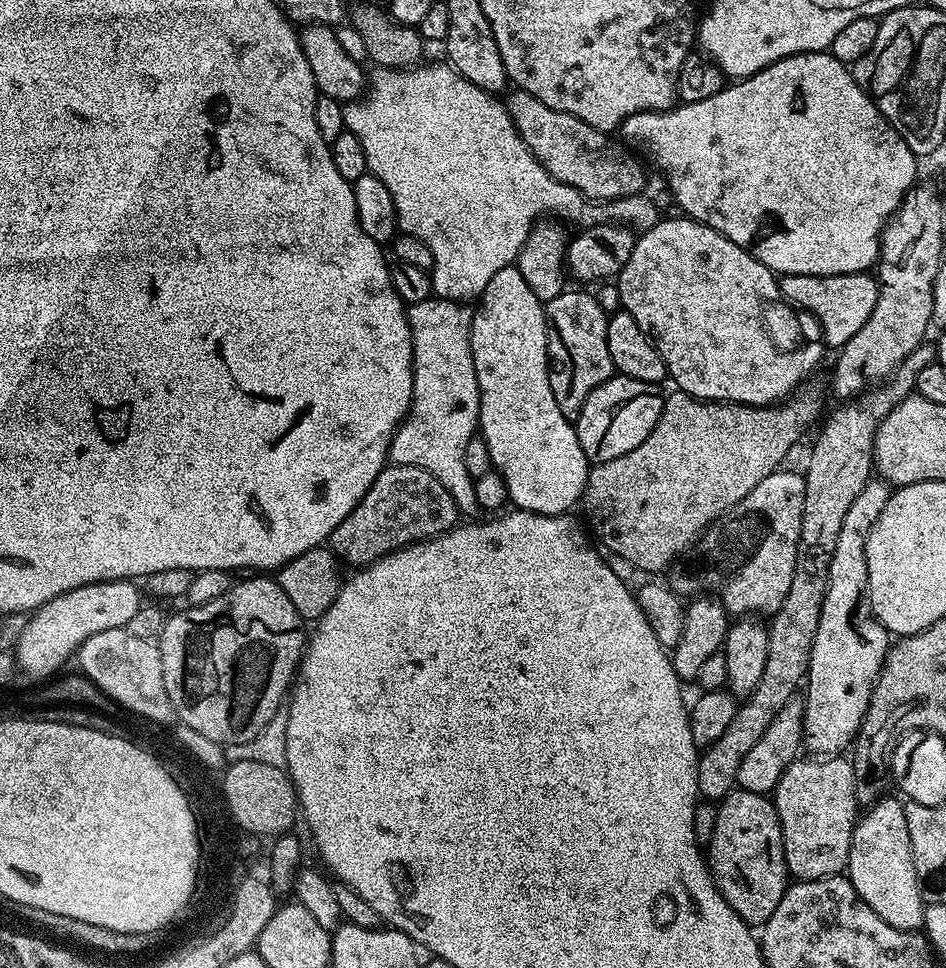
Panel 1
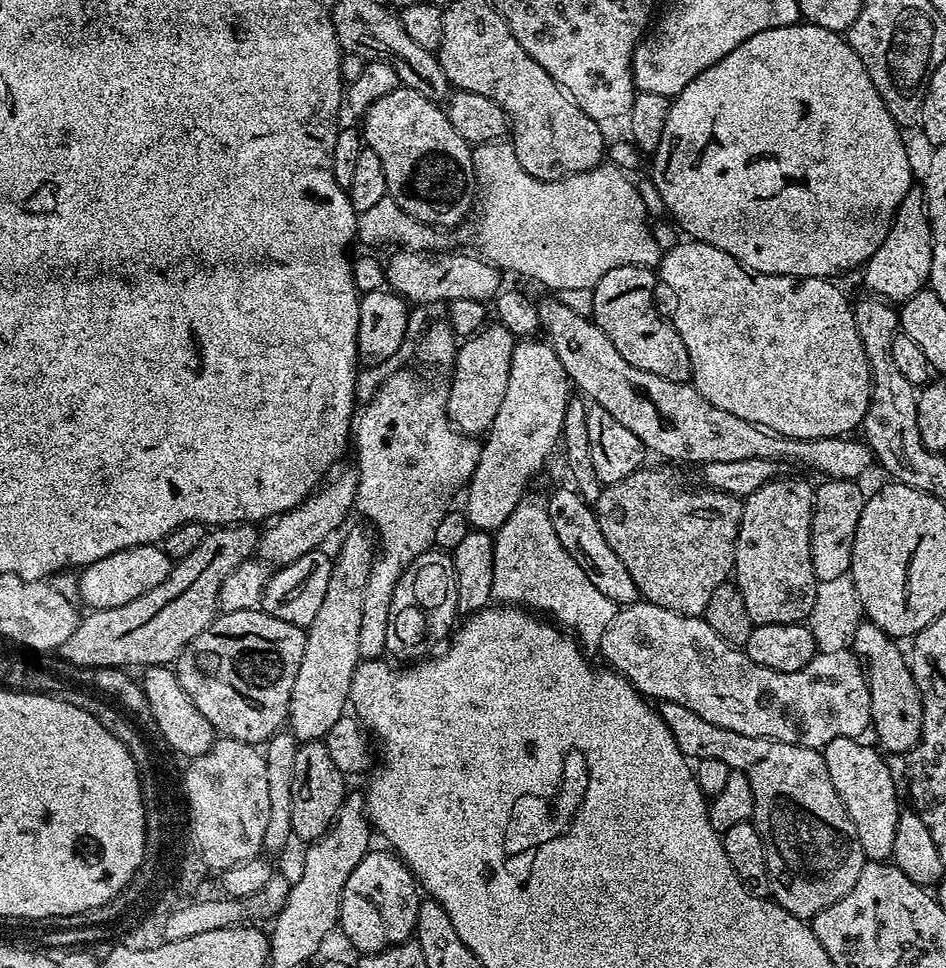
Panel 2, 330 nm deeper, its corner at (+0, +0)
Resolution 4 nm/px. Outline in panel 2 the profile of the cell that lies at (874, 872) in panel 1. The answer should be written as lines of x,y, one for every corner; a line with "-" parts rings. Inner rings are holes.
855,736
834,738
834,742
823,748
822,755
826,770
830,770
830,782
834,782
834,790
838,790
838,798
842,798
846,814
850,814
850,822
854,822
865,857
868,860
887,861
894,850
894,834
898,831
902,805
896,793
896,780
883,760
885,757
864,742

